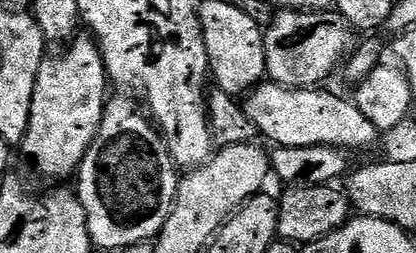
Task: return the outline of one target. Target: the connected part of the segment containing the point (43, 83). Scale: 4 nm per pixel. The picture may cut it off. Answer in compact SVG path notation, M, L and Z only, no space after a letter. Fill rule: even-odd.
M78 34L64 48L62 55L46 58L42 63L35 81L35 97L31 101L31 121L27 125L25 140L19 145L22 151L43 174L49 179L65 179L76 176L87 149L95 141L99 133L99 125L105 116L107 94L105 90L111 87L111 80L105 73L105 62L96 39L88 34Z

